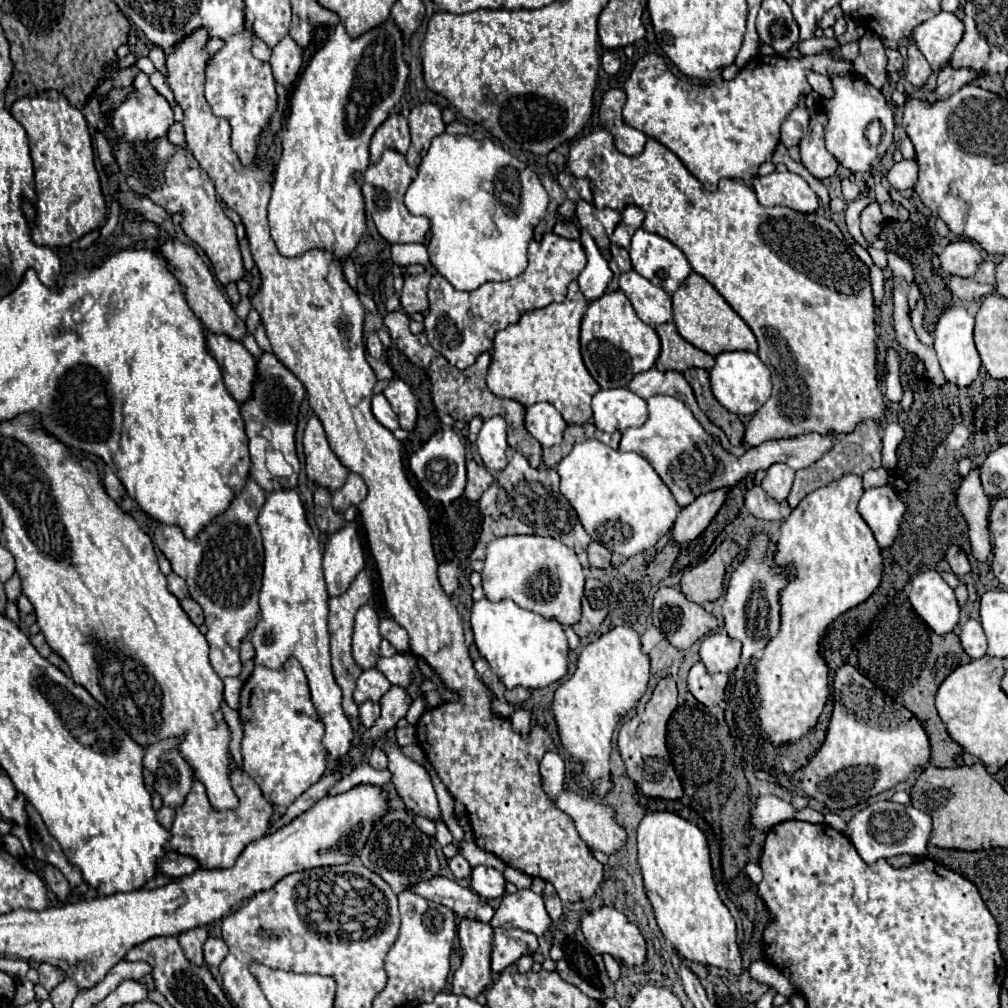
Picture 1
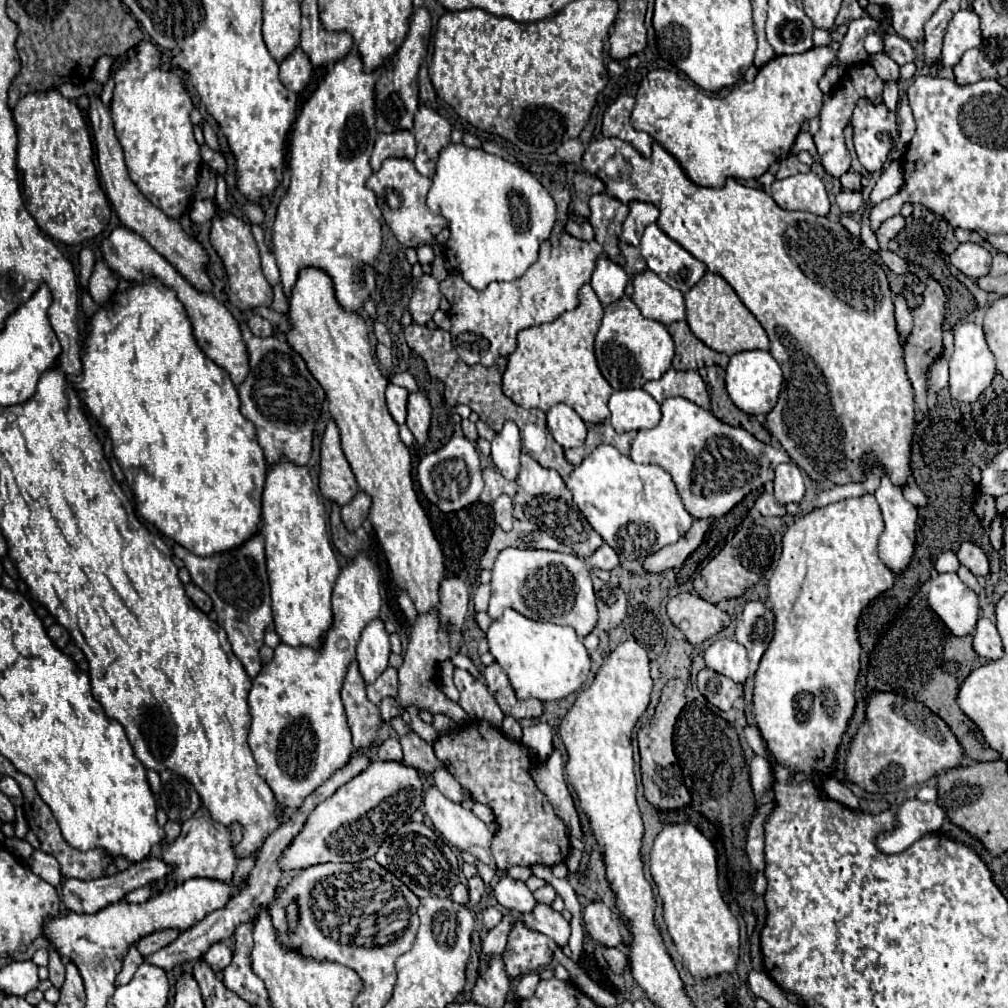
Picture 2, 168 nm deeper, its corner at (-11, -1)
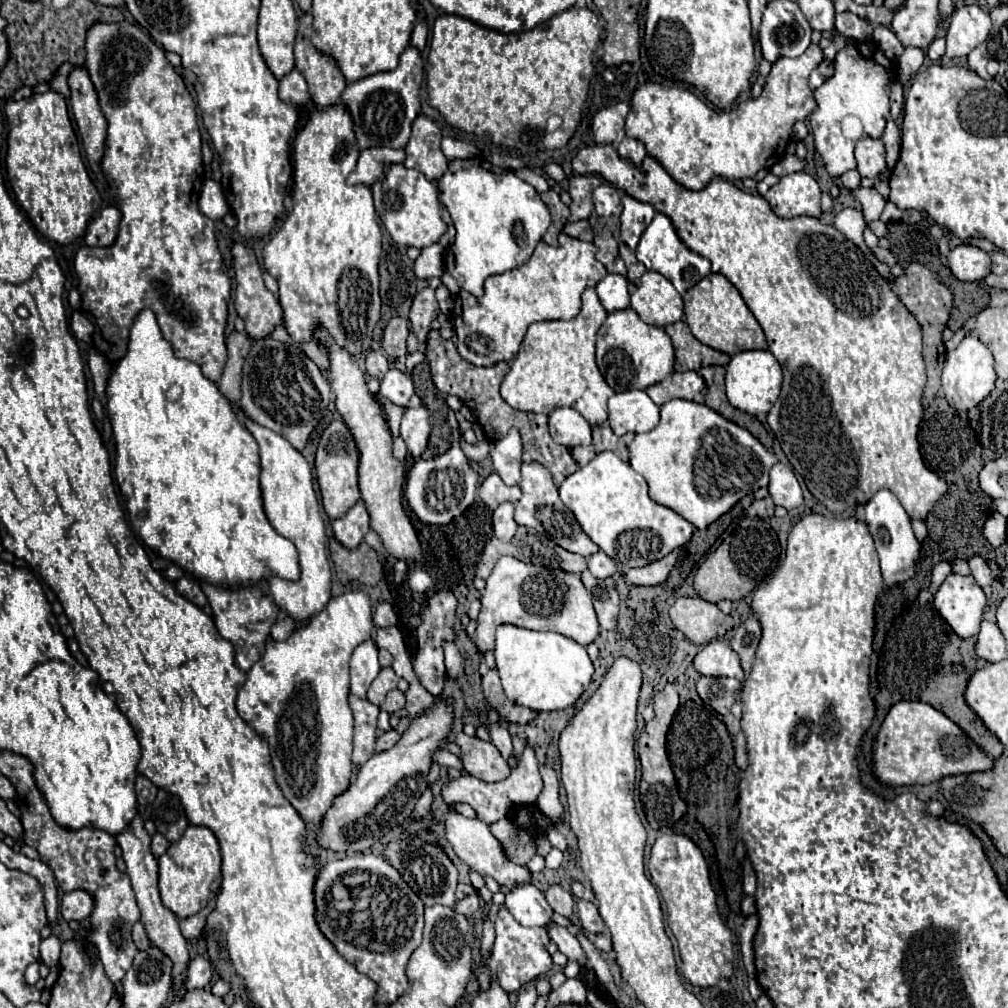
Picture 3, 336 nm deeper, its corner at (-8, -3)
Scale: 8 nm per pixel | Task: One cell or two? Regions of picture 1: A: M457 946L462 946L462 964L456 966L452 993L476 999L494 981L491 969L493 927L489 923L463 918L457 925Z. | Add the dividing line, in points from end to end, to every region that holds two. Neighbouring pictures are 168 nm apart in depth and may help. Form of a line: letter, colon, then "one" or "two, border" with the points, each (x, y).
A: one

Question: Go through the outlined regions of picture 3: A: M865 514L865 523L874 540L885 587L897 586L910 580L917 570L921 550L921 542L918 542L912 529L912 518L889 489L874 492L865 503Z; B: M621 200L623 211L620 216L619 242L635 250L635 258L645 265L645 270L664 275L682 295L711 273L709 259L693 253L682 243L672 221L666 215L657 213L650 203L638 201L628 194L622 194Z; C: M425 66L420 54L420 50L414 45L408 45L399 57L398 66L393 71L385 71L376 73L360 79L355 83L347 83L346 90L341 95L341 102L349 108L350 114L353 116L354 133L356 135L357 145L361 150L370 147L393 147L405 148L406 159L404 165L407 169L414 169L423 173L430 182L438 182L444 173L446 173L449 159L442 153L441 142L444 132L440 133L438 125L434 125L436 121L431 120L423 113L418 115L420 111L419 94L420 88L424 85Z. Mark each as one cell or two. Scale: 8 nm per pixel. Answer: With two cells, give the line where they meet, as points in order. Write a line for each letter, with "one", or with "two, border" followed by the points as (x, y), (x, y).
A: one
B: two, border (656, 212), (641, 232), (635, 249)
C: two, border (417, 114), (410, 125), (410, 136), (405, 147)

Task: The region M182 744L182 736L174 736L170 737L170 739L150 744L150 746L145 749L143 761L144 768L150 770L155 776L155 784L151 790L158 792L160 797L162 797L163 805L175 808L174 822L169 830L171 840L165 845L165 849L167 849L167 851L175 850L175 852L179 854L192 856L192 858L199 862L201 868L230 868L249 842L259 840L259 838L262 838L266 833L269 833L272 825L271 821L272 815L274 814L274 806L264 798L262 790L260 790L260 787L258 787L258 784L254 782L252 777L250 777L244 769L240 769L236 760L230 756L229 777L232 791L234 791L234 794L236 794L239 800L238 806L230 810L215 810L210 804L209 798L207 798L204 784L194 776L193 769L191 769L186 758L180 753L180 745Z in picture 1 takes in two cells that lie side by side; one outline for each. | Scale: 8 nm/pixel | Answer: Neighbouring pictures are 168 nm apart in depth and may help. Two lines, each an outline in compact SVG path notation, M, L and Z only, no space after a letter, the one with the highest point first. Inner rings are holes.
M182 736L150 744L145 749L143 766L155 776L153 791L162 797L163 805L177 808L184 803L193 784L193 769L180 753Z
M231 756L229 757L229 777L232 791L234 791L239 801L236 808L224 811L215 810L210 804L209 798L207 798L204 784L195 776L193 777L191 790L186 795L184 803L175 808L174 822L169 830L171 840L165 845L167 851L175 850L175 852L179 854L192 856L192 858L199 862L201 868L230 868L249 842L259 840L259 838L262 838L266 833L269 833L272 825L271 821L272 815L274 814L274 806L264 798L258 784L254 782L252 777L250 777L244 769L239 768L239 764L237 764L236 760Z

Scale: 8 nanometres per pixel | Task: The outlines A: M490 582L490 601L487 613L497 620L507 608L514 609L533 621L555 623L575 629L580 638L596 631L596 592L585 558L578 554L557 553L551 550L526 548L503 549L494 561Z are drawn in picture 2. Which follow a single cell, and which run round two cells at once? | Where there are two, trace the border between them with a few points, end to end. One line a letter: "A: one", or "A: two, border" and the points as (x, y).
A: one

